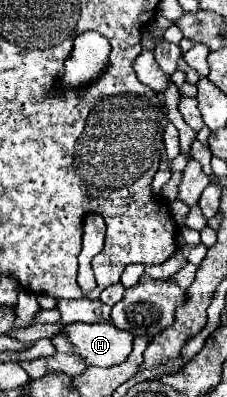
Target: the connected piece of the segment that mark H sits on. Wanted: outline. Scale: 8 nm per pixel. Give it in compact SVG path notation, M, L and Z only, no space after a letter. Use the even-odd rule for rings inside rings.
M73 322L73 324L65 324L61 328L61 334L75 346L75 354L81 356L87 366L103 366L103 368L109 368L109 366L121 364L121 360L125 360L129 356L131 344L133 344L133 334L131 332L117 330L109 322L105 322L105 324Z

